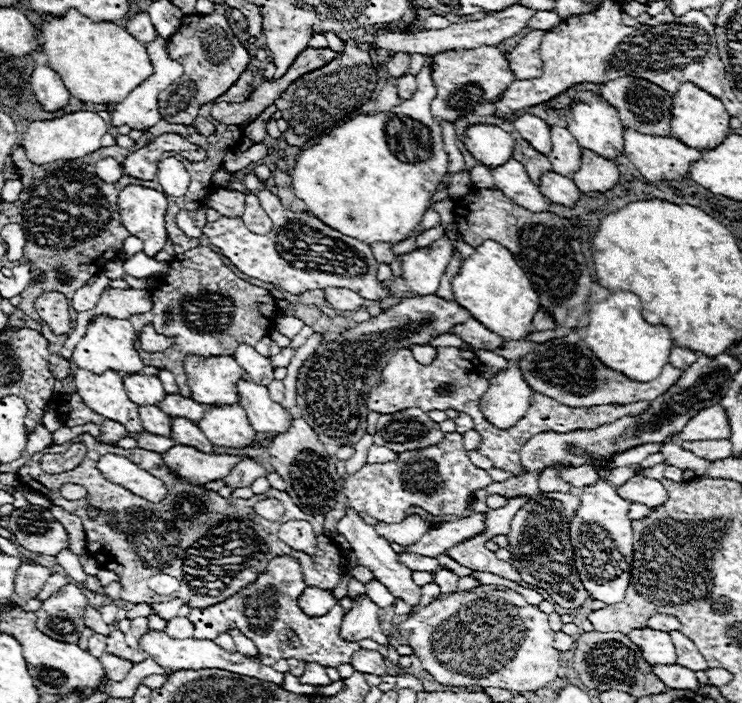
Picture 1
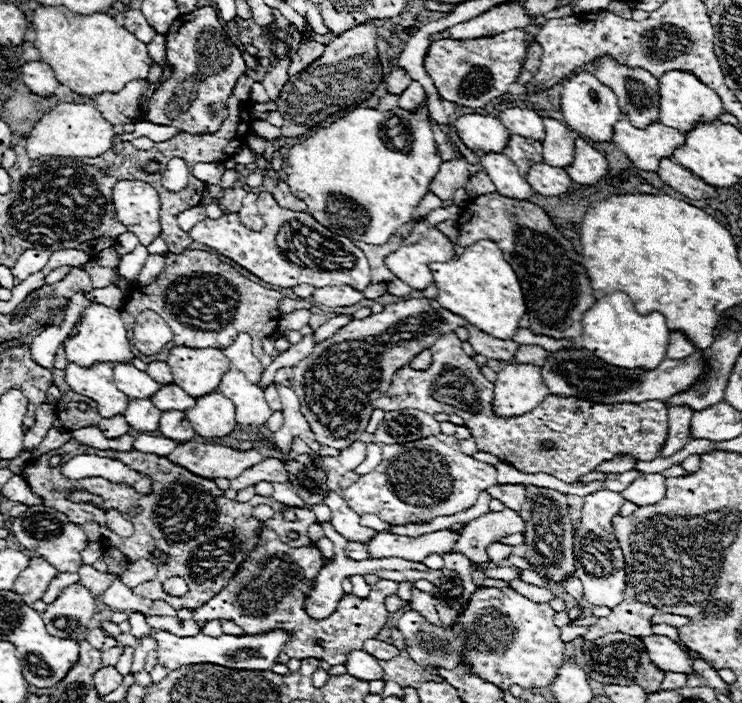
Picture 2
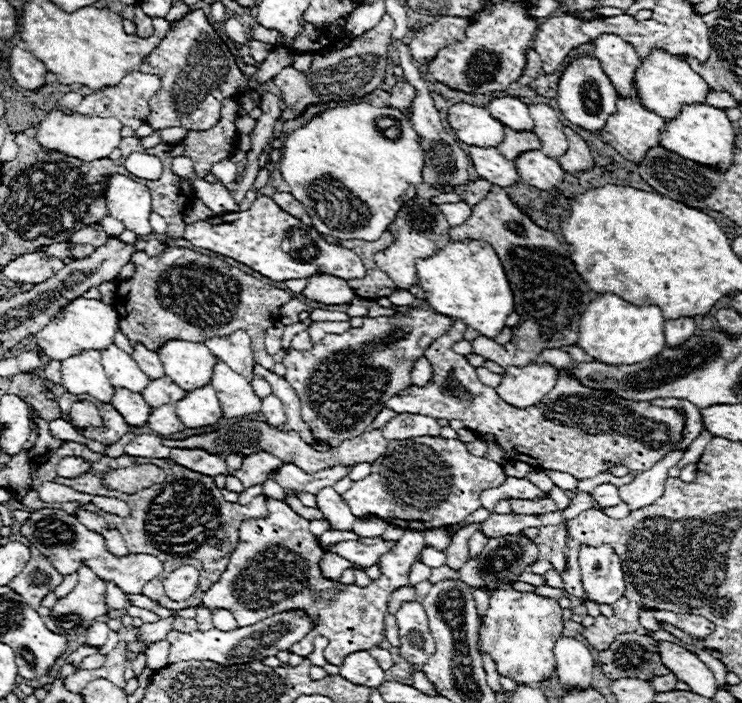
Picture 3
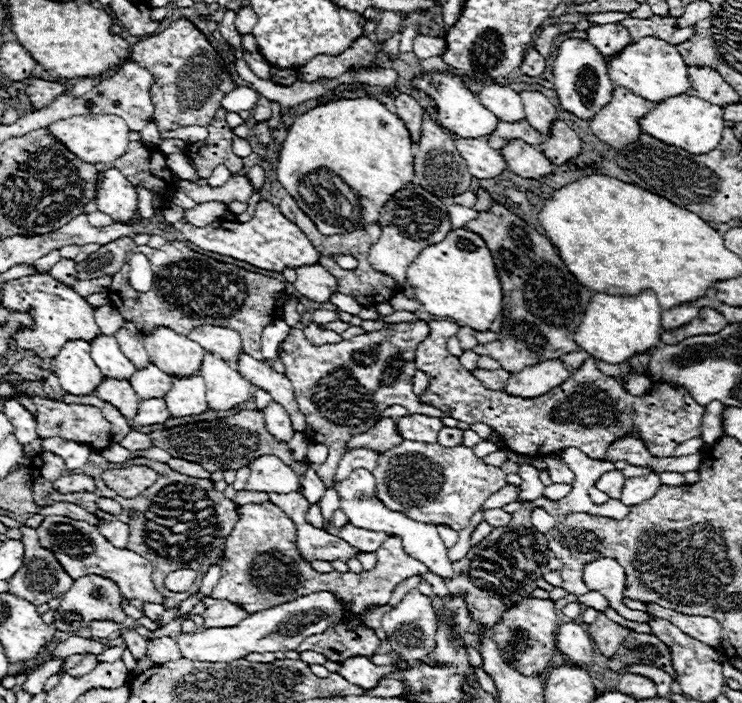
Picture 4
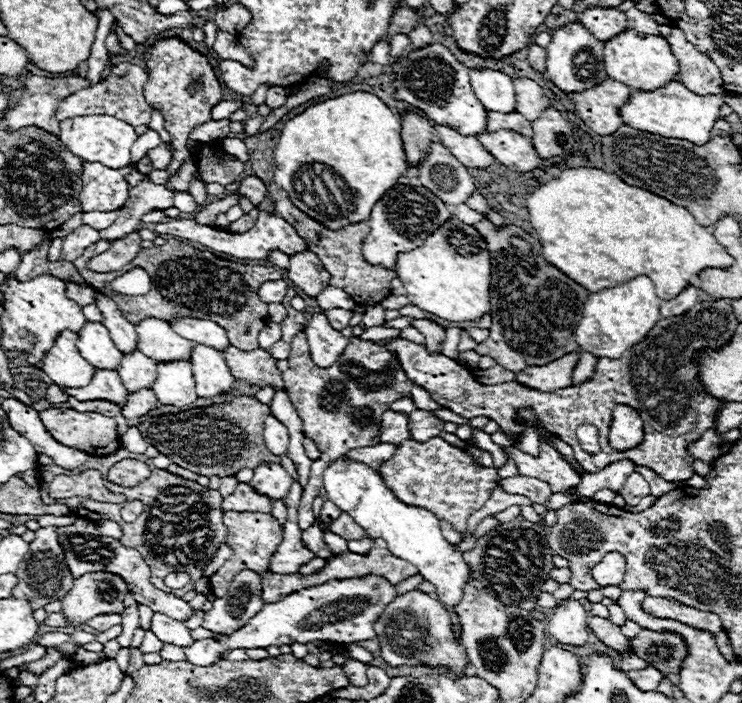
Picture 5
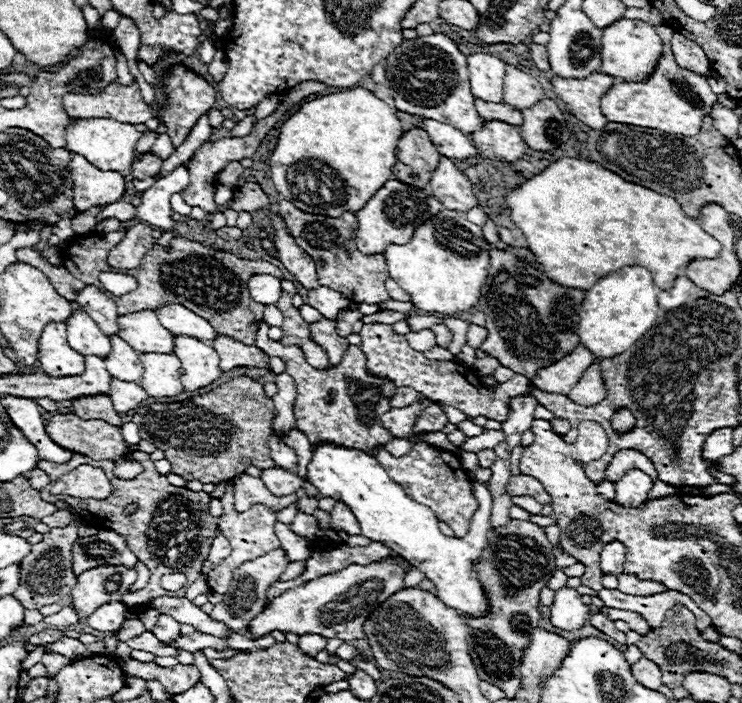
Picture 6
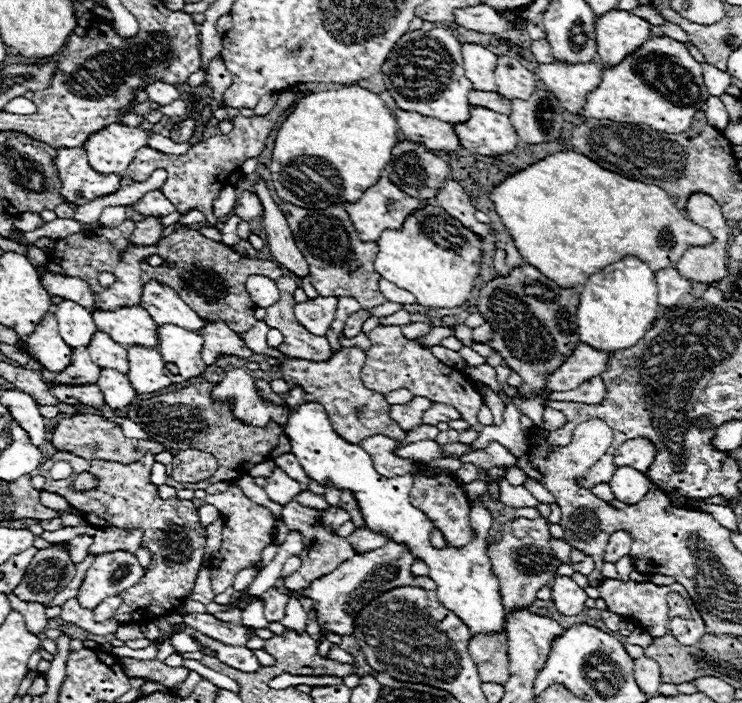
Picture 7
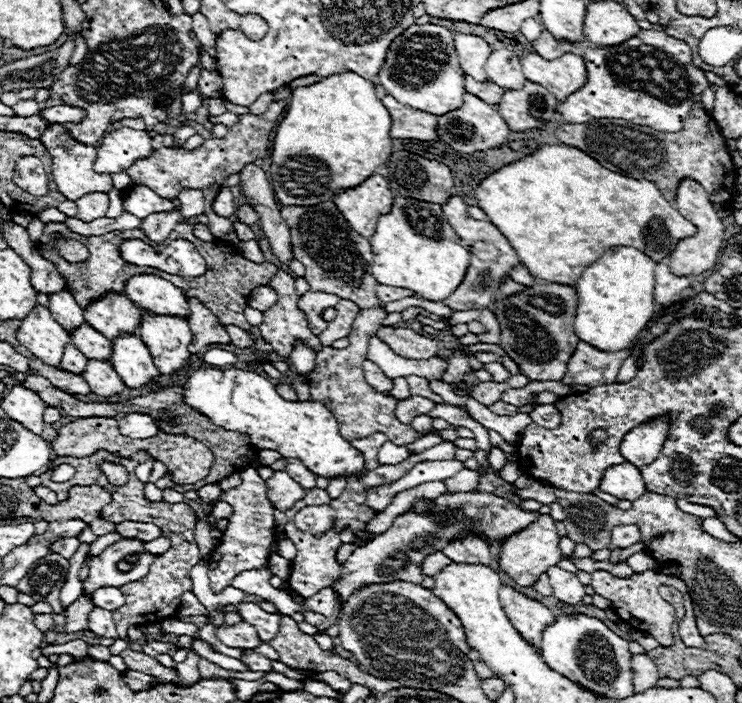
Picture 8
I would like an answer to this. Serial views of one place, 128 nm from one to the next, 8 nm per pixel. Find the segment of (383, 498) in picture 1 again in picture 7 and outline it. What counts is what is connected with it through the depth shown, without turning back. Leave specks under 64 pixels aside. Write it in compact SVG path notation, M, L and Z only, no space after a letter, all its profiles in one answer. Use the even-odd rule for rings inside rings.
M374 434L374 436L366 438L364 442L360 442L360 446L370 454L376 472L382 476L388 476L388 478L402 476L406 472L412 472L416 466L414 460L404 460L404 458L398 458L396 454L392 454L396 442L384 434ZM450 476L418 478L418 482L414 482L410 502L432 520L434 528L438 528L444 534L448 546L466 546L474 538L470 518L468 518L470 502L468 502L466 494L462 492L462 488Z

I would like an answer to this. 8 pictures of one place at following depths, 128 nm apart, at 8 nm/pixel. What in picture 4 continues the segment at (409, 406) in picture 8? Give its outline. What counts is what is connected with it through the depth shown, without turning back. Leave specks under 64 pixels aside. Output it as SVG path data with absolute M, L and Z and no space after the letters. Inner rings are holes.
M382 418L372 430L366 434L358 434L358 438L352 438L348 442L348 450L352 448L372 448L374 452L386 452L392 450L402 442L402 436L396 428L394 418Z

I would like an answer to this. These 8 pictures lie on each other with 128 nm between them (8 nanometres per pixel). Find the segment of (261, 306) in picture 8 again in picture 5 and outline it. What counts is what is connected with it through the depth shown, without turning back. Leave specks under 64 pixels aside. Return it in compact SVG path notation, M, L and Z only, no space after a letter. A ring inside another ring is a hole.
M266 280L260 288L258 288L258 298L266 304L274 304L274 302L282 302L284 294L286 294L288 284L284 280Z

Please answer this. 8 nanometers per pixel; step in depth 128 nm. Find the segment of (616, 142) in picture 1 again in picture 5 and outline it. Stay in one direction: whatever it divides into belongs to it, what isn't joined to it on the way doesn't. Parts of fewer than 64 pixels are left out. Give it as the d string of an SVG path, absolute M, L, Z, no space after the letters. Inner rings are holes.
M580 22L566 24L554 30L552 42L546 48L546 74L550 76L550 82L554 82L566 94L574 90L584 90L586 86L594 86L594 82L602 82L602 78L608 78L604 70L602 48L604 42L594 38L594 34L586 30Z

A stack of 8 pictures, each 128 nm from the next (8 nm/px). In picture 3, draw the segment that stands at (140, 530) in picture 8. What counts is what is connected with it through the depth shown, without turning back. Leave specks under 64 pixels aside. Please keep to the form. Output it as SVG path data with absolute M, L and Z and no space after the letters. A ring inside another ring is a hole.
M54 508L34 510L32 514L34 516L22 524L22 536L26 536L46 558L50 558L54 568L58 568L64 576L78 572L78 568L86 564L100 578L112 580L124 594L142 594L144 586L162 572L162 562L152 554L114 556L112 552L108 552L102 534L88 530L72 514L66 514ZM52 512L58 512L58 514L52 514Z

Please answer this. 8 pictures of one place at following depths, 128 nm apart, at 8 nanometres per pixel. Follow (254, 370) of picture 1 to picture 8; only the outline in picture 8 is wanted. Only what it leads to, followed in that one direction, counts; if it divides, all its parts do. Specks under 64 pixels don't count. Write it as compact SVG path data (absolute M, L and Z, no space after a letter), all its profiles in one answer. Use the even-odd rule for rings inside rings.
M134 274L124 286L124 294L140 308L152 314L174 314L188 318L188 302L180 288L156 274Z

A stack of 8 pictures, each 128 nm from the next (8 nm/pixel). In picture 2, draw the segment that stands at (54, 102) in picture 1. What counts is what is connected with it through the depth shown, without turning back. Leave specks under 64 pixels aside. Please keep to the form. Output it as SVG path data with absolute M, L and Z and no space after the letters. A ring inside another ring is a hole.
M40 60L22 64L22 80L28 86L28 90L38 96L52 96L58 86L52 68Z

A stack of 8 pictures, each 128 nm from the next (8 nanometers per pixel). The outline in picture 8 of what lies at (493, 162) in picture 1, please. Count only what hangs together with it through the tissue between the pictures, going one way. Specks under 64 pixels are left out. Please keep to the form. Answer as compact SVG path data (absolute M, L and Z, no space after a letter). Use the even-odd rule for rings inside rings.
M412 24L408 26L388 48L386 62L378 72L382 88L398 98L404 106L414 106L416 110L426 110L428 114L446 114L446 110L456 110L462 106L464 76L454 50L454 34L436 24Z

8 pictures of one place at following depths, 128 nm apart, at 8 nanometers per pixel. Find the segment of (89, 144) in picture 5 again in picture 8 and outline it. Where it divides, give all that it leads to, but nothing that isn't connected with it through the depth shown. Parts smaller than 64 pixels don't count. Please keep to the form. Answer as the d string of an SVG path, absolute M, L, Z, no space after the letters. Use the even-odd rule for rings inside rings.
M120 128L102 138L102 144L96 154L94 170L102 174L124 172L136 160L148 158L152 152L154 152L154 146L148 132Z

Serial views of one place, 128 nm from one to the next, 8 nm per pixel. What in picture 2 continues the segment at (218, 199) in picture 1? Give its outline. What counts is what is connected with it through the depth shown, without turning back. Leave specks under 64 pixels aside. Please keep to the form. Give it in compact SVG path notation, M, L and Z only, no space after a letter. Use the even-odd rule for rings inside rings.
M228 188L224 192L224 212L226 214L240 212L240 206L242 206L244 196L246 196L246 190L244 188Z

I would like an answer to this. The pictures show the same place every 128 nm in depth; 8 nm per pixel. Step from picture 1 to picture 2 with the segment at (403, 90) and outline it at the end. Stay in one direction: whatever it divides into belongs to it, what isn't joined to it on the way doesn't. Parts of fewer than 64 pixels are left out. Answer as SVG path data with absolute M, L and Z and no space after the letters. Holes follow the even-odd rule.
M412 82L402 94L400 94L400 108L404 110L416 110L424 100L424 88L418 82Z

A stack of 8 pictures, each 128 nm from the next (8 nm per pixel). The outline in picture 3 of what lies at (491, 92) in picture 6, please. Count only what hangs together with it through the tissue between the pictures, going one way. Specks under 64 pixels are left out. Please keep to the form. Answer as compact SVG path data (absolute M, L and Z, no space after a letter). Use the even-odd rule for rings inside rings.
M502 96L502 98L492 98L486 106L494 118L498 118L504 126L510 126L512 130L534 130L532 116L528 112L528 106L514 96Z

